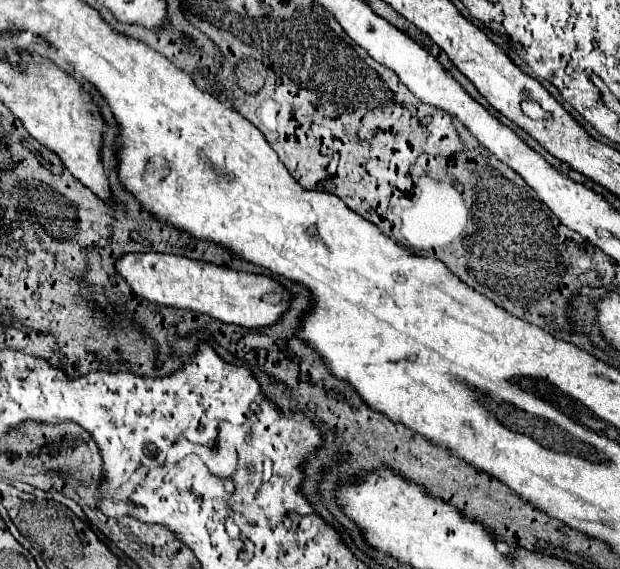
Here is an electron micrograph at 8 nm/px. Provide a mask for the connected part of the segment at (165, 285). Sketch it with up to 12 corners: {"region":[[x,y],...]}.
{"region":[[128,254],[150,302],[226,324],[278,324],[290,292],[264,274],[174,254]]}

